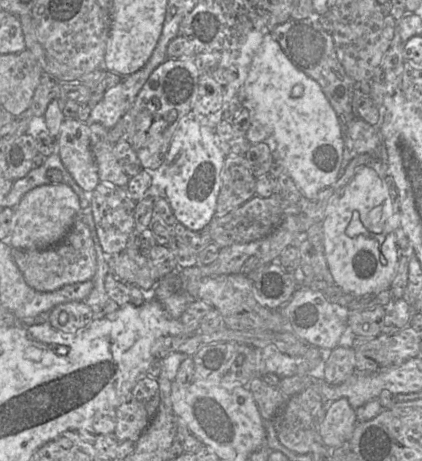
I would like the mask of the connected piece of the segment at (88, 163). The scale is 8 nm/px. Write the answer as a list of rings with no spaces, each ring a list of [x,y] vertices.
[[[65,119],[56,139],[58,154],[67,171],[82,190],[92,192],[101,181],[90,148],[89,124]]]

